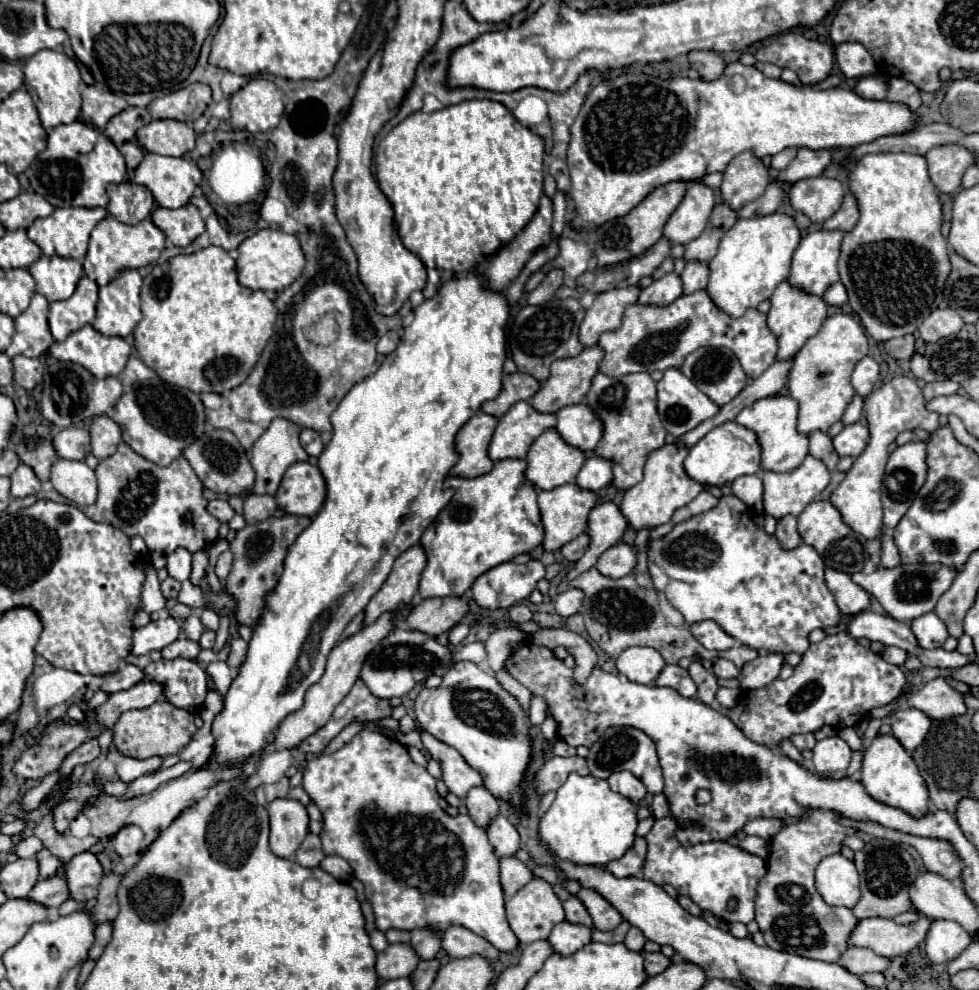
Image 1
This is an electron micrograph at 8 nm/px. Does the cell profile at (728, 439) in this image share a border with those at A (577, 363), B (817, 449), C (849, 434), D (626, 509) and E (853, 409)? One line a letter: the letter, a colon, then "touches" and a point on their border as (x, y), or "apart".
A: apart
B: apart
C: apart
D: touches (688, 475)
E: apart

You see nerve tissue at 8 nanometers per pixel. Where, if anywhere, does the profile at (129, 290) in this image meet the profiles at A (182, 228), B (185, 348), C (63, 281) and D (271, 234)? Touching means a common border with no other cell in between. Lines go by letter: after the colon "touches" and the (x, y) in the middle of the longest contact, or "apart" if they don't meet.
A: apart
B: touches (140, 307)
C: apart
D: apart

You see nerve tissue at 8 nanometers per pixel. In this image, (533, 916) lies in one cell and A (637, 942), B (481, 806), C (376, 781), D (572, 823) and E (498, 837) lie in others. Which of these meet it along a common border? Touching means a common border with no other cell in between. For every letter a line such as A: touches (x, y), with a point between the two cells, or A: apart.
A: apart
B: apart
C: touches (509, 925)
D: apart
E: apart

